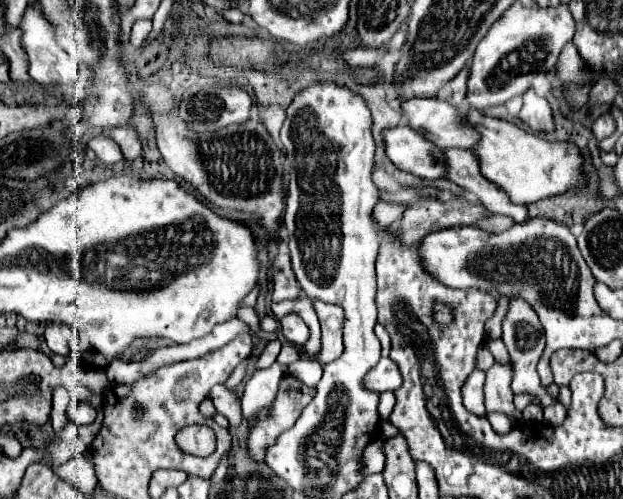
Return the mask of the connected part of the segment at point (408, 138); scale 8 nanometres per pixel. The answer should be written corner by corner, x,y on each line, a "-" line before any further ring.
409,125
383,131
387,157
395,167
423,179
443,179
443,151

